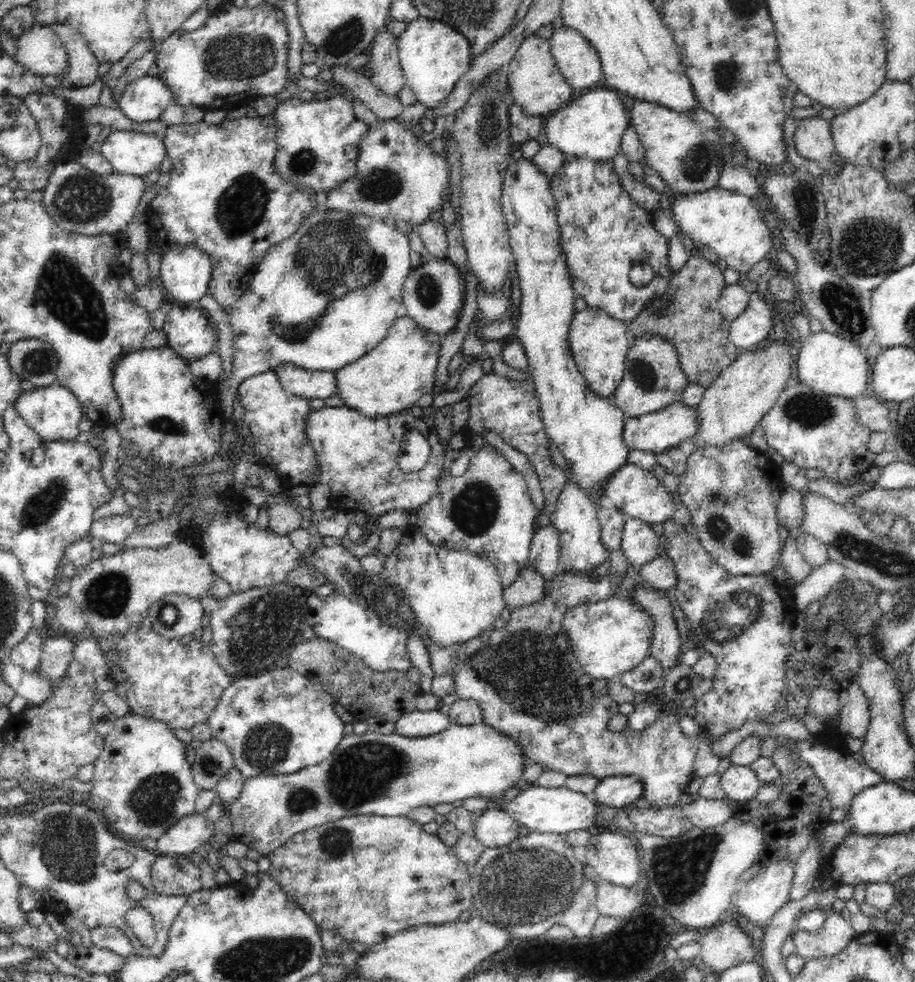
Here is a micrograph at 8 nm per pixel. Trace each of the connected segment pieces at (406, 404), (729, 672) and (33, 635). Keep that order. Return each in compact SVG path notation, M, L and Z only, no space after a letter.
M408 315L398 317L388 329L386 336L370 349L370 352L335 371L337 395L347 407L368 418L384 417L410 410L412 406L417 405L419 398L433 390L434 373L443 339L443 336L420 326Z
M672 517L663 524L662 553L674 563L677 574L677 583L673 588L676 602L688 617L698 649L709 653L718 661L714 687L697 700L696 711L704 715L704 728L707 732L713 738L722 738L724 734L738 730L746 722L763 720L776 711L776 704L782 698L782 690L787 688L785 664L793 652L791 632L799 610L795 605L793 589L788 584L770 582L767 575L734 576L714 562L695 533L690 535L684 526L677 524Z
M36 629L26 633L26 638L20 641L18 646L14 646L10 652L9 659L14 666L18 666L20 670L24 670L30 674L39 670L41 659L41 650L43 649L44 638Z

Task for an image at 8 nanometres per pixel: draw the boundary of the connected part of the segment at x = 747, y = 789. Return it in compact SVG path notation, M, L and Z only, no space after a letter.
M730 766L722 774L719 784L725 799L733 804L755 798L762 785L751 766Z

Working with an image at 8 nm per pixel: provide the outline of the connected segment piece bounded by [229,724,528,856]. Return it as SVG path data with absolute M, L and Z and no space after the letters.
M450 724L438 734L414 738L372 730L364 732L362 728L344 735L332 754L320 764L291 774L260 775L246 779L242 793L229 810L234 831L232 840L242 842L249 849L267 856L299 832L346 816L376 814L406 817L414 808L459 803L466 798L491 798L497 802L508 789L526 785L522 780L526 764L527 758L513 738L484 724Z

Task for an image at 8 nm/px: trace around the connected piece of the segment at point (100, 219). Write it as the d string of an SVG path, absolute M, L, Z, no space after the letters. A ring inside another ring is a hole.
M76 160L58 162L51 167L48 184L41 191L44 195L41 204L60 228L83 236L99 236L127 230L144 196L145 185L141 177L114 173L105 178L93 174Z

